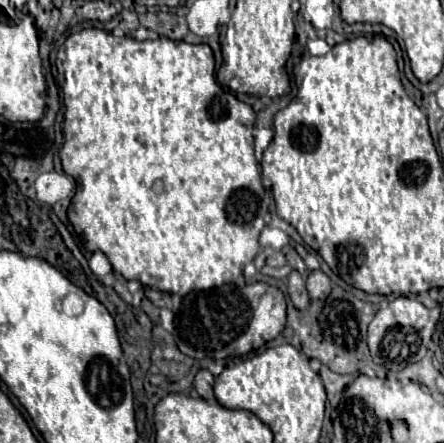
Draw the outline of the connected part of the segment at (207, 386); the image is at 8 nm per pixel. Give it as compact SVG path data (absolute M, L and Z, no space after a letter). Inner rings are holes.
M201 369L201 371L195 375L195 381L193 381L195 391L197 391L205 401L213 401L213 399L215 399L215 397L213 397L213 381L215 381L215 377L213 377L213 373L207 371L207 369Z

